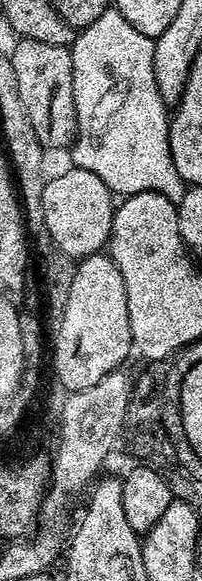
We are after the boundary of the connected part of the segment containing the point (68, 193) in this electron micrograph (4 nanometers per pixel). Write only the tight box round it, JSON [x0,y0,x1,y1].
[42,168,116,259]

